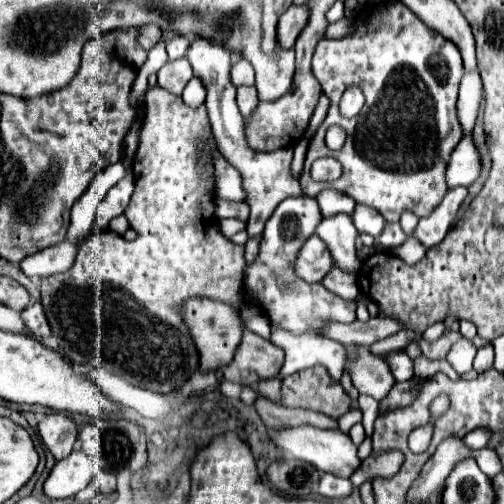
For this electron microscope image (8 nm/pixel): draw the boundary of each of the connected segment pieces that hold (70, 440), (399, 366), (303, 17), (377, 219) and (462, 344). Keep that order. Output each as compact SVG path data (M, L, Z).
M53 412L39 422L39 436L43 444L49 448L49 452L55 456L55 460L63 460L73 450L73 444L77 440L77 430L67 416Z
M393 350L385 356L391 374L395 376L395 382L407 382L413 378L413 362L407 356L405 350Z
M289 6L277 22L277 48L289 50L295 46L297 36L305 28L309 16L307 16L307 6Z
M355 206L351 220L357 228L359 234L371 234L371 236L379 236L379 230L383 230L383 216L379 216L375 212L375 208L367 208L367 206Z
M461 338L459 342L455 342L451 347L446 360L459 374L464 374L473 368L475 354L477 354L475 344L471 340L467 340L467 338Z

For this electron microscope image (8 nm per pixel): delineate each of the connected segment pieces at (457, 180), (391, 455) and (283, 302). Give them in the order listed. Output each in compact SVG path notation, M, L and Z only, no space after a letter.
M471 136L463 138L451 152L445 182L447 186L471 186L481 170L479 154L471 142Z
M385 452L385 454L371 454L360 467L353 472L351 482L354 487L360 487L366 481L373 481L375 476L393 476L399 472L399 464L403 464L403 456L399 452Z
M309 196L285 198L265 224L257 260L245 268L245 288L263 306L263 310L267 312L273 324L279 324L291 332L311 330L319 334L319 328L327 320L337 320L337 322L355 320L355 302L347 302L331 294L321 284L307 284L291 272L299 244L303 244L303 240L307 240L307 236L315 232L319 220L323 220L323 216L319 212L315 198L309 198Z

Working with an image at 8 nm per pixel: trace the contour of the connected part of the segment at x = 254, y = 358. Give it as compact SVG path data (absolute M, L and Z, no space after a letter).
M247 330L243 336L243 344L239 344L235 352L235 360L215 374L219 382L229 380L241 386L257 384L261 380L275 378L279 374L279 368L283 366L283 360L285 352L281 348Z

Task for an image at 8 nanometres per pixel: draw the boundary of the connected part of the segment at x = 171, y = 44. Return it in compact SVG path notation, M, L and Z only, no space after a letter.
M175 36L167 42L167 54L169 54L169 60L177 60L177 58L183 58L185 52L187 52L187 44L189 44L189 38L187 36Z

